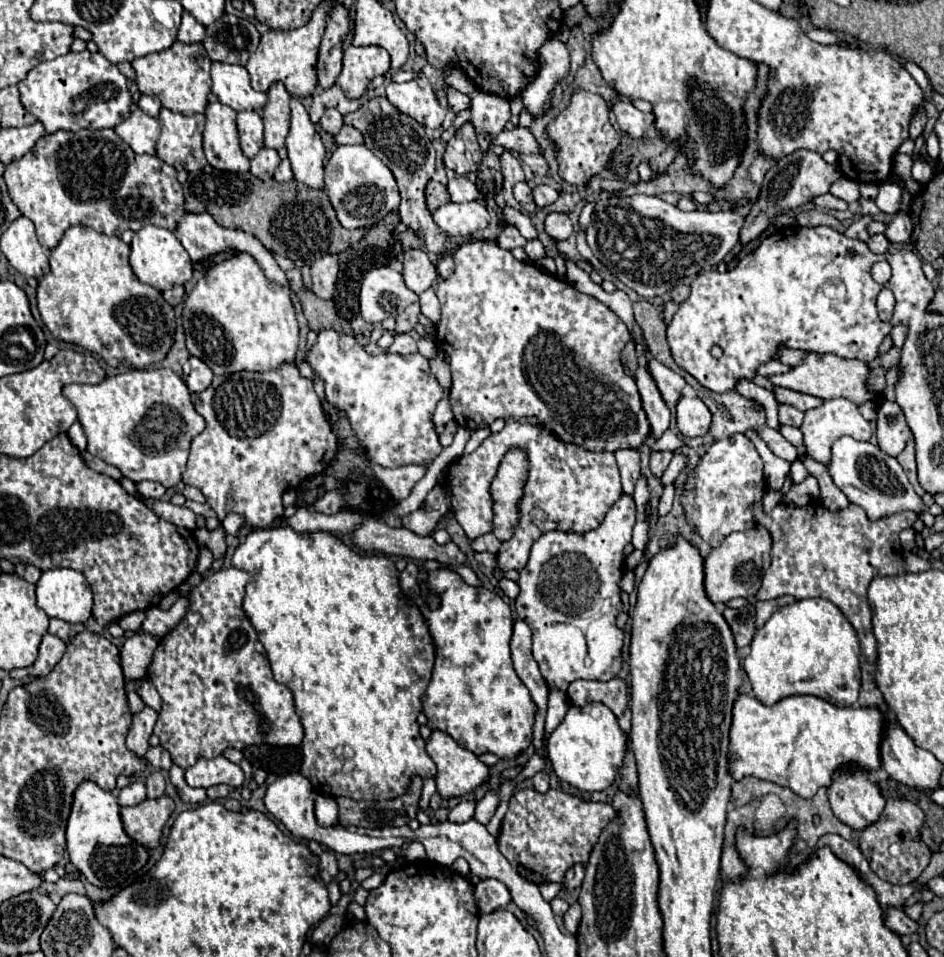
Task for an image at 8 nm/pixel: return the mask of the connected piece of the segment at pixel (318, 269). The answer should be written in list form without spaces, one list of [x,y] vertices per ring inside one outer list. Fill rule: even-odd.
[[[324,255],[312,263],[312,291],[320,299],[332,299],[338,277],[338,257]]]

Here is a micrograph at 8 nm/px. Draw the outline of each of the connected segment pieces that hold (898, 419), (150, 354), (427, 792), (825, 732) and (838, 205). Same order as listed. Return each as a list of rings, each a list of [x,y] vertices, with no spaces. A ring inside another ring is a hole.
[[[894,401],[880,403],[878,429],[876,429],[880,449],[890,457],[898,457],[904,451],[908,437],[912,437],[912,431],[904,419],[902,409]]]
[[[76,225],[76,227],[70,227],[64,237],[60,239],[60,243],[52,249],[52,255],[50,255],[50,273],[44,275],[42,279],[38,279],[38,311],[40,311],[40,317],[44,321],[44,325],[48,327],[48,331],[52,333],[52,337],[56,341],[66,341],[66,343],[74,343],[74,345],[80,345],[84,349],[88,349],[90,353],[96,353],[100,355],[108,365],[112,367],[122,367],[122,369],[142,369],[142,367],[148,367],[148,365],[154,365],[154,363],[160,363],[166,359],[172,343],[174,343],[174,331],[176,331],[176,313],[174,313],[174,307],[170,303],[164,301],[162,293],[146,283],[142,283],[130,263],[128,263],[128,255],[130,255],[130,247],[120,239],[120,237],[108,237],[104,233],[98,233],[94,231],[92,227],[82,227],[82,225]]]
[[[428,778],[424,781],[422,788],[422,799],[420,799],[420,807],[426,809],[428,803],[430,803],[430,795],[433,795],[437,791],[435,778]]]
[[[738,695],[732,709],[728,765],[734,781],[756,777],[792,789],[798,797],[812,797],[820,787],[832,783],[832,773],[842,765],[860,765],[870,771],[880,769],[880,741],[884,731],[884,715],[870,707],[836,707],[820,697],[792,695],[766,707],[752,695]]]
[[[830,193],[816,197],[816,199],[814,199],[814,205],[826,207],[826,209],[838,209],[838,211],[846,211],[846,209],[848,209],[848,205],[846,205],[842,199],[838,199],[838,197],[830,195]]]

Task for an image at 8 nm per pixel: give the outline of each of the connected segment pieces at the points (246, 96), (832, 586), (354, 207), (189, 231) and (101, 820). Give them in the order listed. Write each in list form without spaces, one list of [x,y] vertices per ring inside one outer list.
[[[212,63],[212,93],[220,103],[234,111],[260,111],[264,109],[268,95],[258,93],[250,85],[250,75],[242,65]]]
[[[762,505],[754,507],[756,523],[766,527],[772,535],[772,563],[770,569],[762,577],[762,587],[756,593],[756,599],[776,599],[782,595],[792,595],[794,599],[808,599],[808,597],[824,597],[836,603],[836,607],[844,613],[844,617],[854,627],[862,655],[860,659],[866,663],[876,661],[876,639],[872,633],[872,611],[868,605],[866,589],[874,577],[892,577],[904,573],[904,557],[900,547],[900,531],[912,527],[912,523],[918,519],[916,513],[894,513],[892,517],[880,517],[876,521],[870,521],[858,505],[848,505],[840,511],[822,511],[820,505],[806,505],[806,507],[790,507],[790,505],[778,505],[772,509],[772,513],[762,513]]]
[[[340,145],[326,163],[326,193],[346,229],[376,225],[386,213],[398,209],[400,191],[392,171],[366,145]]]
[[[186,213],[176,229],[176,237],[180,239],[180,243],[184,245],[184,249],[188,251],[188,255],[192,257],[192,261],[204,261],[208,259],[210,255],[216,255],[216,253],[228,253],[228,251],[238,251],[238,253],[248,253],[252,255],[258,265],[264,269],[264,275],[278,283],[278,285],[288,285],[288,277],[286,273],[278,267],[274,255],[252,235],[244,233],[244,231],[238,231],[238,229],[226,229],[226,227],[220,227],[208,213],[200,213],[200,215],[194,215],[194,213]]]
[[[82,781],[74,793],[66,825],[66,849],[70,863],[96,887],[122,887],[148,861],[148,851],[122,829],[118,799],[110,791],[100,789],[94,781]]]

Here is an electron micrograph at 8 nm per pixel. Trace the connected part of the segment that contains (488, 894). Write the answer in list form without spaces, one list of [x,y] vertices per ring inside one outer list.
[[[484,879],[476,885],[476,903],[480,913],[492,913],[496,909],[504,909],[510,903],[508,889],[496,879]]]

